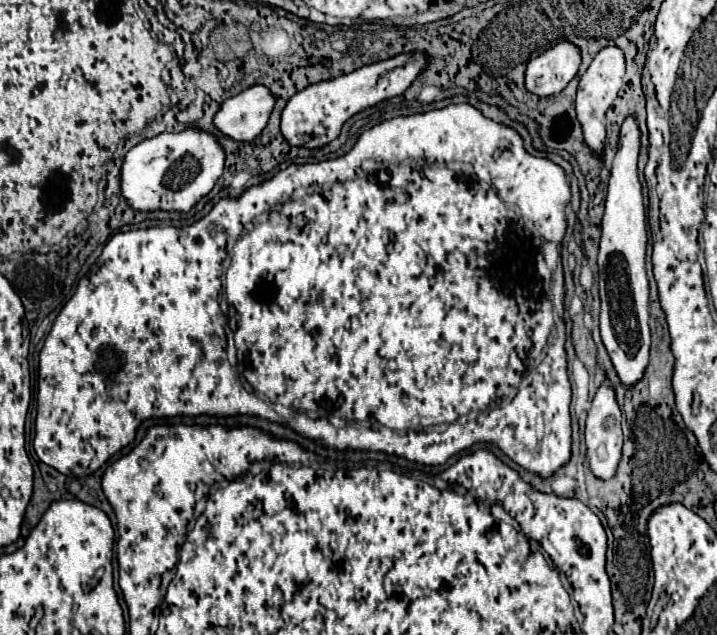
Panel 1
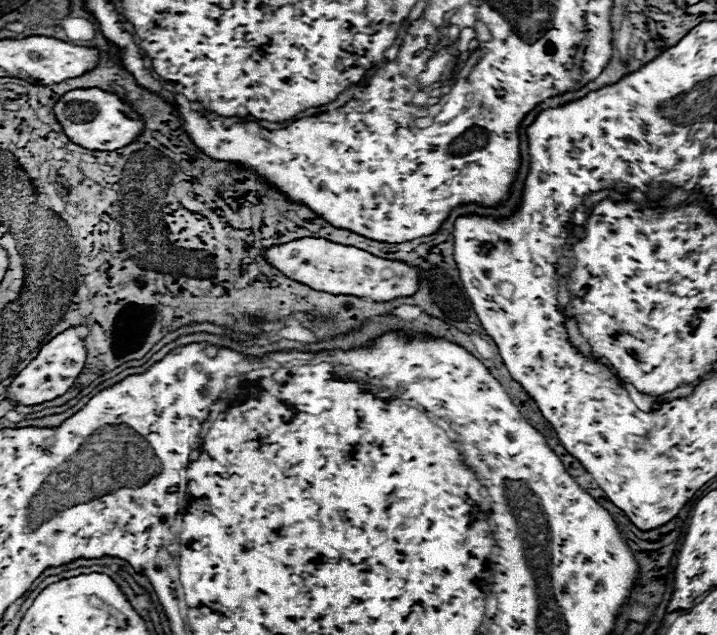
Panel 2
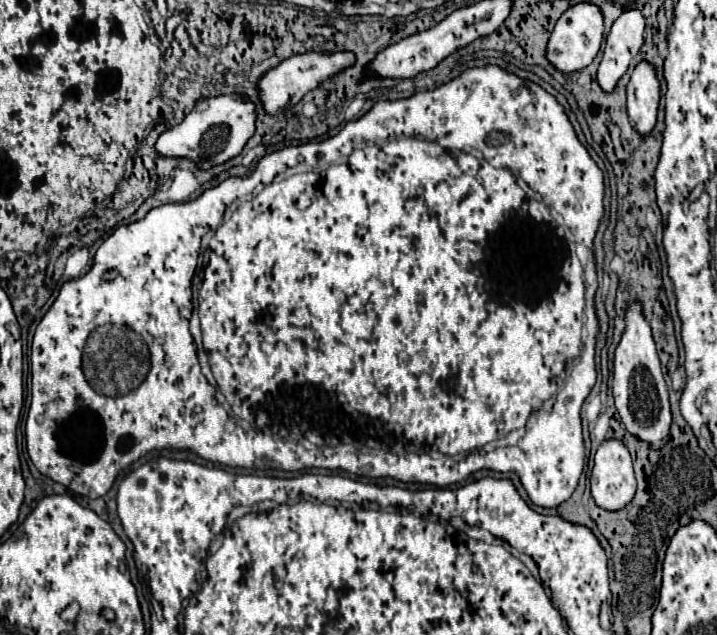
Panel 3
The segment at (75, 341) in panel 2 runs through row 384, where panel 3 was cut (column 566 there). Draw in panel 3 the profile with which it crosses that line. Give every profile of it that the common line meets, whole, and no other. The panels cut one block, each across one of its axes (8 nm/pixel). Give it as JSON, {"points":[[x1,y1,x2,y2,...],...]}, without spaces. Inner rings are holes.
{"points":[[580,2,572,8,568,8,560,20,554,26,554,32,548,42,548,60,560,70,560,72,574,72,586,68,598,54,604,34,604,16,602,10,592,2]]}

